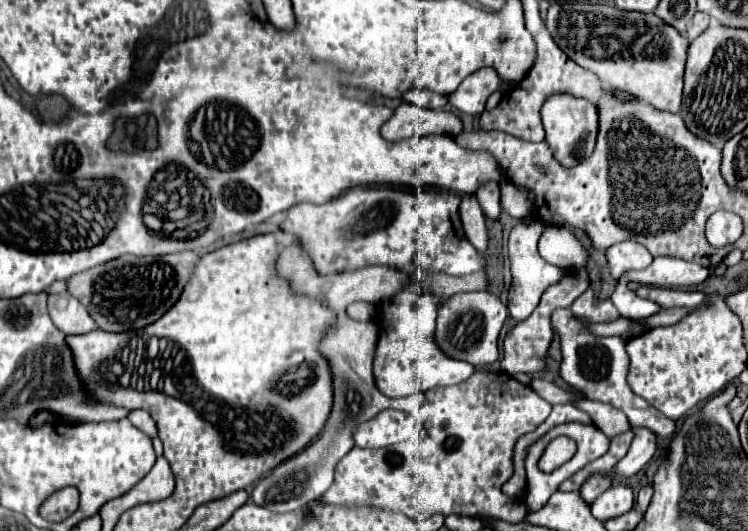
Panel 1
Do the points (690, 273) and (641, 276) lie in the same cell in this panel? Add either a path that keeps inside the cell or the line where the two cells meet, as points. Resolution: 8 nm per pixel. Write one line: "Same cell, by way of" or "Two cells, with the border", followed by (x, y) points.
Same cell, by way of (647, 276)

